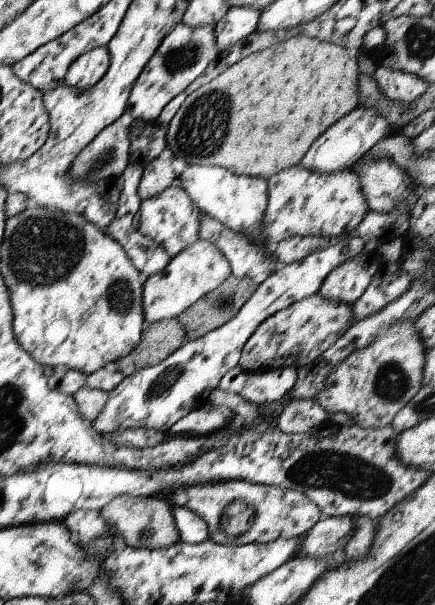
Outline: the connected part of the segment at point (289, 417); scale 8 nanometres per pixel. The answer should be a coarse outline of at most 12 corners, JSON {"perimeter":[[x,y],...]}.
{"perimeter":[[291,398],[276,428],[310,433],[329,416],[314,400]]}

